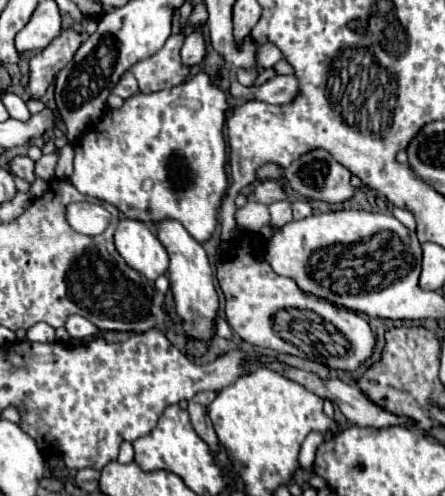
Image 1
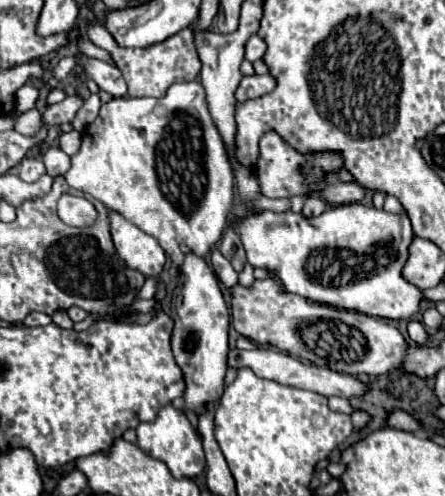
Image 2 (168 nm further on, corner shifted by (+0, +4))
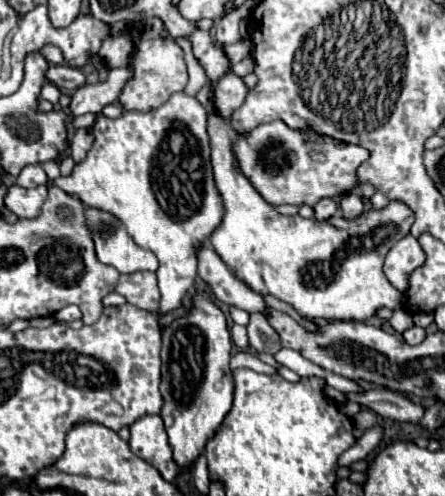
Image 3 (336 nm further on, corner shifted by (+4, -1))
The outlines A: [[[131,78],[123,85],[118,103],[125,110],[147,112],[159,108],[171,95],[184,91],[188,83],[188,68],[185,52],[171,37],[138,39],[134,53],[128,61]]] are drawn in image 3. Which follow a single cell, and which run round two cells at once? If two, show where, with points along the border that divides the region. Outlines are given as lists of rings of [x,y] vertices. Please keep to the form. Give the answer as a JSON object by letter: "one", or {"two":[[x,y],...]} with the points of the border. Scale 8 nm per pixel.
{"A":"one"}

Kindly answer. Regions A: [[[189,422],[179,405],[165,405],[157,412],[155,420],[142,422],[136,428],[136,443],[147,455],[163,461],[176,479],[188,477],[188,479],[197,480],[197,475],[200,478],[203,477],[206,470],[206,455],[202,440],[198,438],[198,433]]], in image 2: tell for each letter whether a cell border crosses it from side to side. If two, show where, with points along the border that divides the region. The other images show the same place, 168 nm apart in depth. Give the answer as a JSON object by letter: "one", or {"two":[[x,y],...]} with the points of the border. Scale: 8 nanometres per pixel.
{"A":"one"}

